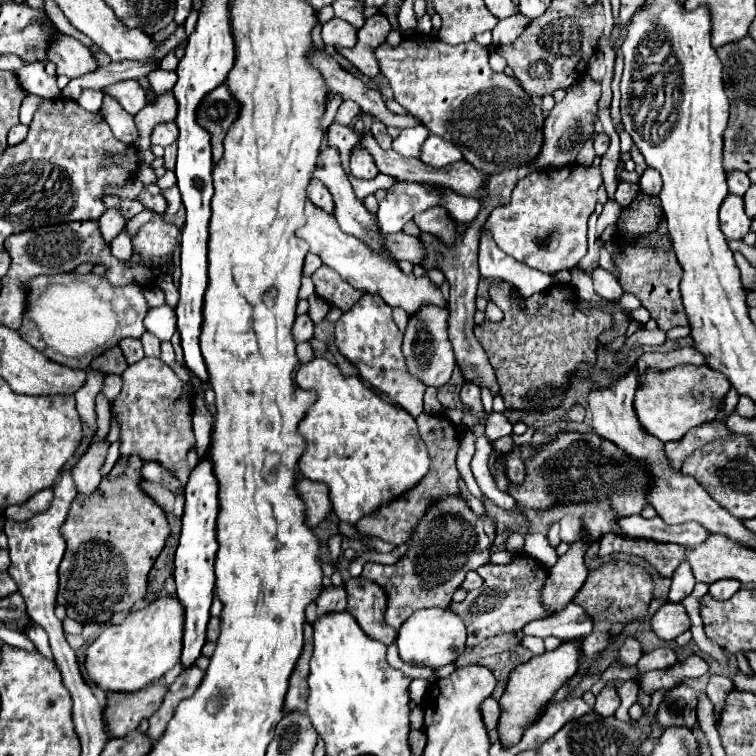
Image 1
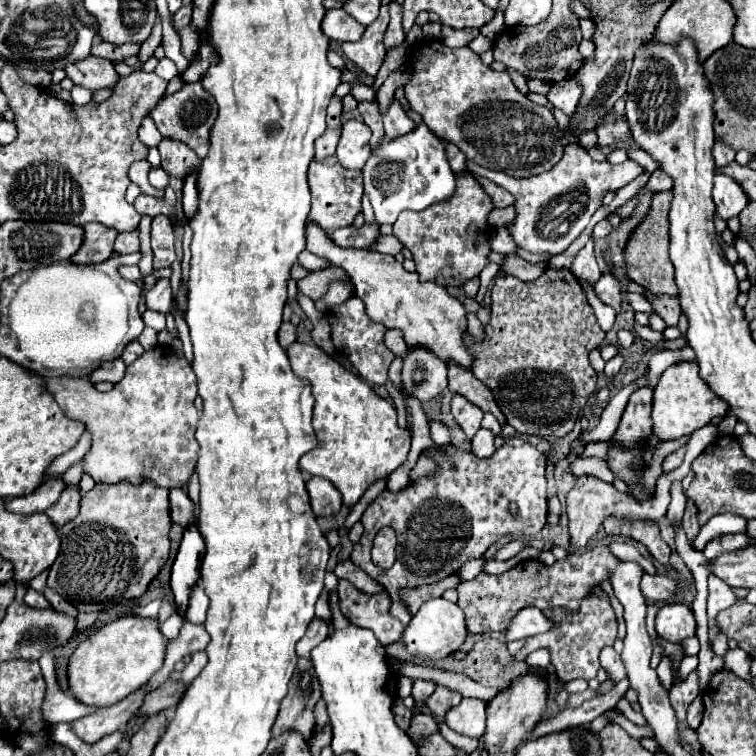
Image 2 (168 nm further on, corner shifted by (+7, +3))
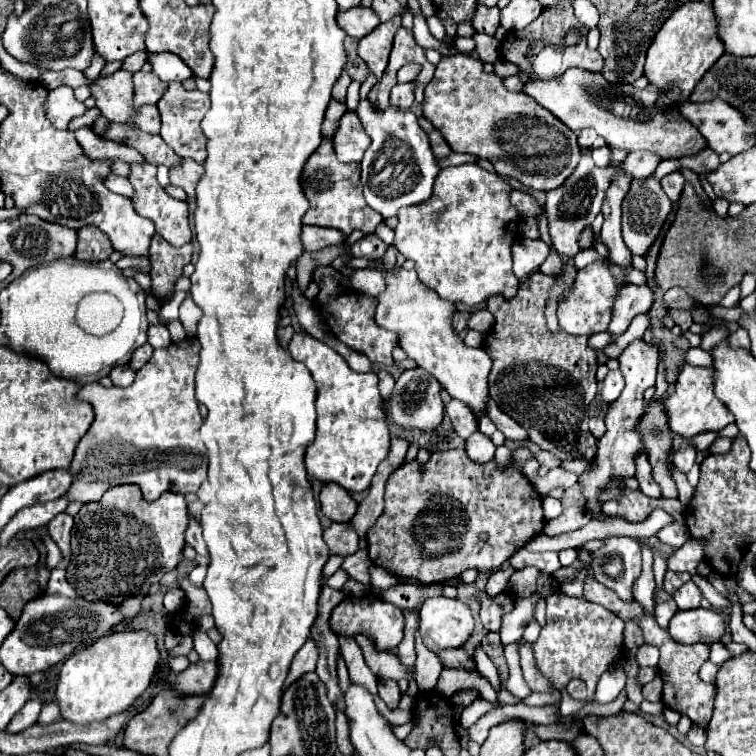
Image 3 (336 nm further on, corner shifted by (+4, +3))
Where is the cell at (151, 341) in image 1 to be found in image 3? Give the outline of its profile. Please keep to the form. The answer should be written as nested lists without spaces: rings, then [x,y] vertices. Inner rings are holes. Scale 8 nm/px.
[[[152,324],[148,328],[148,344],[152,348],[166,348],[172,344],[172,338],[170,338],[170,332],[164,324]]]

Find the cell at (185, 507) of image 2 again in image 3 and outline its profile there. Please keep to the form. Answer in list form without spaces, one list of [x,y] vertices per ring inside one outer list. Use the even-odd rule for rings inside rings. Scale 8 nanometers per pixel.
[[[190,520],[190,526],[186,530],[186,542],[200,554],[200,556],[206,556],[208,558],[208,548],[204,544],[204,538],[202,538],[202,528],[200,524],[196,524],[196,520]]]

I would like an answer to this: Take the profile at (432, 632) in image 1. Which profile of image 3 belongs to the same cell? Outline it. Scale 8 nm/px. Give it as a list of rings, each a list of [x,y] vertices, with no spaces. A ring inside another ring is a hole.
[[[428,598],[422,604],[420,616],[420,634],[426,644],[434,646],[434,652],[446,648],[460,648],[474,630],[472,612],[458,598]]]

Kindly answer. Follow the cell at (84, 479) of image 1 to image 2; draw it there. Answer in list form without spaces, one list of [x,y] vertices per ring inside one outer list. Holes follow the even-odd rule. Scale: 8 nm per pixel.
[[[65,486],[65,490],[61,492],[59,500],[45,510],[45,514],[55,520],[57,526],[63,526],[65,522],[69,522],[71,518],[77,516],[79,512],[79,502],[81,502],[81,488],[79,486]]]

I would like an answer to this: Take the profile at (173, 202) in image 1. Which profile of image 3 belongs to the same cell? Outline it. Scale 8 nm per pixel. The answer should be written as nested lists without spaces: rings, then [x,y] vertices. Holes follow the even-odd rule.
[[[154,234],[150,246],[150,278],[154,296],[160,300],[168,300],[174,292],[176,280],[182,276],[182,268],[192,260],[192,244],[182,248],[170,246],[160,234]]]

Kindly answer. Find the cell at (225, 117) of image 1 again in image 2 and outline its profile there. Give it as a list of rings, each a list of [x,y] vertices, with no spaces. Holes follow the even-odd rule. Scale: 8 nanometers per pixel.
[[[197,82],[197,84],[185,84],[179,92],[163,98],[163,102],[157,104],[157,108],[151,112],[151,118],[155,120],[163,136],[181,140],[183,144],[193,148],[193,152],[203,160],[209,152],[209,136],[211,136],[211,128],[215,124],[217,112],[219,110],[217,110],[215,98],[205,90],[201,82]]]

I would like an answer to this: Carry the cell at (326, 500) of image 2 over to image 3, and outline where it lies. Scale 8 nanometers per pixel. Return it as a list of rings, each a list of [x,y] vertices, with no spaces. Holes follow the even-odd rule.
[[[326,484],[320,492],[322,512],[332,522],[350,522],[358,510],[358,502],[348,494],[348,490],[338,484]]]

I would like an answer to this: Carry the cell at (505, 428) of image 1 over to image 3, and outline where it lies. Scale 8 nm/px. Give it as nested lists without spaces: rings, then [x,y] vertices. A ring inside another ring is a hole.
[[[474,432],[468,440],[466,440],[466,454],[472,460],[492,460],[496,452],[496,446],[492,444],[492,440],[488,436],[484,436],[482,432]]]

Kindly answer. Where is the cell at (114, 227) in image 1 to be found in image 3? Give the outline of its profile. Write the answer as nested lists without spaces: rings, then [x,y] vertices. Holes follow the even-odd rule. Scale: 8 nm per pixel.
[[[84,226],[78,230],[78,248],[76,248],[76,258],[88,260],[88,262],[100,262],[108,260],[108,256],[114,252],[108,236],[100,232],[96,226]]]

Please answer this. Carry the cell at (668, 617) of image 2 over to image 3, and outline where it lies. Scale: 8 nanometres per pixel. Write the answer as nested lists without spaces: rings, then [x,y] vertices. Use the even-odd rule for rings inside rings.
[[[678,610],[668,626],[670,636],[680,644],[714,644],[726,632],[726,620],[714,610]]]

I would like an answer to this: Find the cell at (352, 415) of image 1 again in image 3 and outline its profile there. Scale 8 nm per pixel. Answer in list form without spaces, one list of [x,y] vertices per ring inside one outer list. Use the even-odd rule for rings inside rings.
[[[294,332],[290,340],[290,354],[294,360],[306,364],[318,386],[316,398],[316,438],[306,450],[306,470],[312,478],[334,482],[348,492],[364,492],[378,464],[390,450],[388,416],[382,408],[378,390],[378,376],[374,372],[360,374],[348,368],[346,360],[324,342],[304,332]]]

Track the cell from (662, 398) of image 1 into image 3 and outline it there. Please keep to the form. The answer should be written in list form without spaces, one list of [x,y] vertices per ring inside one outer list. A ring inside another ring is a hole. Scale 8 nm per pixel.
[[[686,364],[678,376],[676,390],[666,398],[668,408],[668,420],[672,432],[692,438],[700,432],[720,432],[724,426],[734,422],[734,416],[728,412],[728,408],[714,396],[714,380],[712,380],[712,368],[702,366],[690,366]]]

